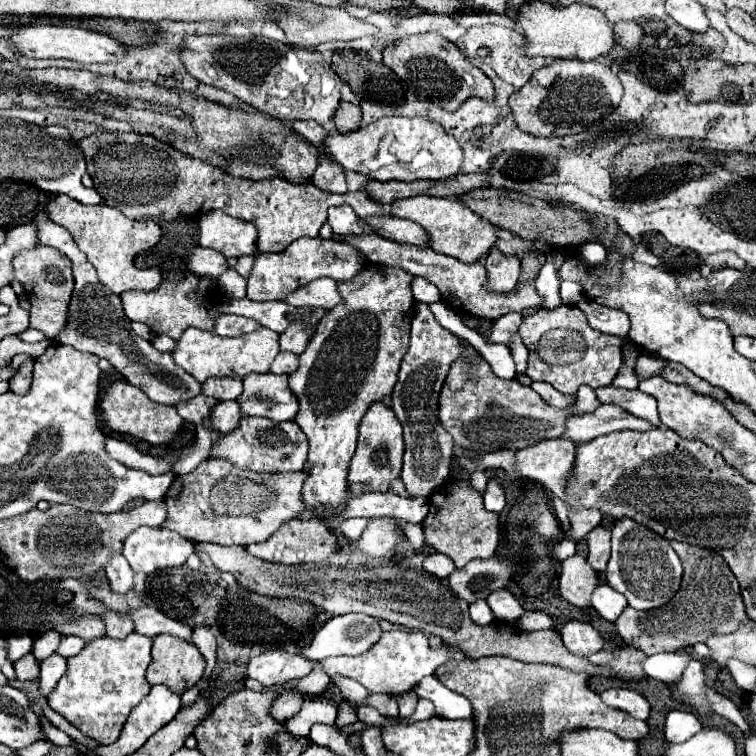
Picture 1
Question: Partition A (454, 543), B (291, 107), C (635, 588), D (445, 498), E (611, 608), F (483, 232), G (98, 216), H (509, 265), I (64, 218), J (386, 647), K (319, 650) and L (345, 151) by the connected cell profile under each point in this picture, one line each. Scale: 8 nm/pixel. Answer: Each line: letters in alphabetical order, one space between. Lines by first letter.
A D
B
C
E
F
G I
H
J
K
L

